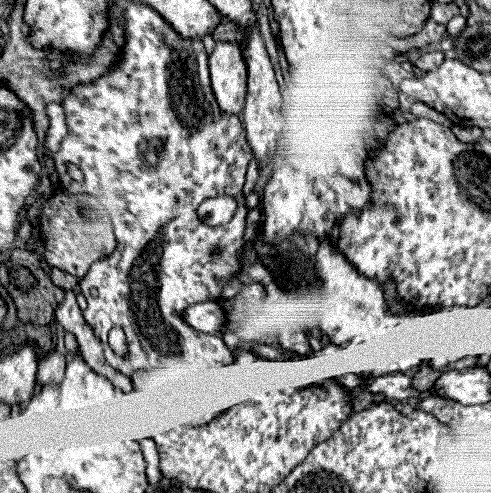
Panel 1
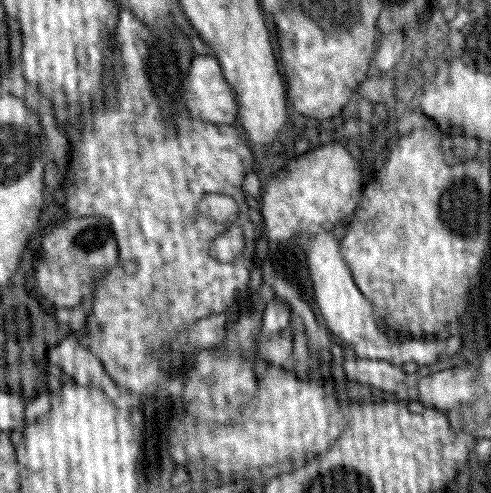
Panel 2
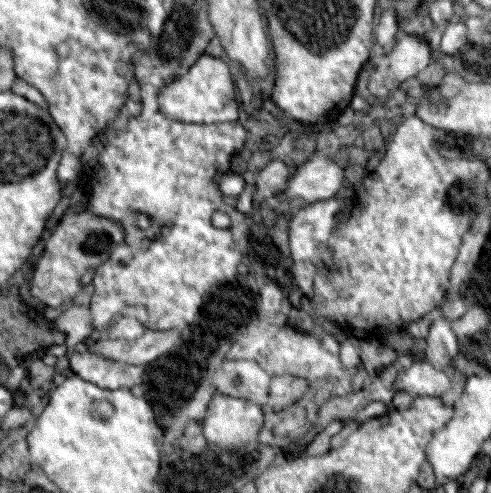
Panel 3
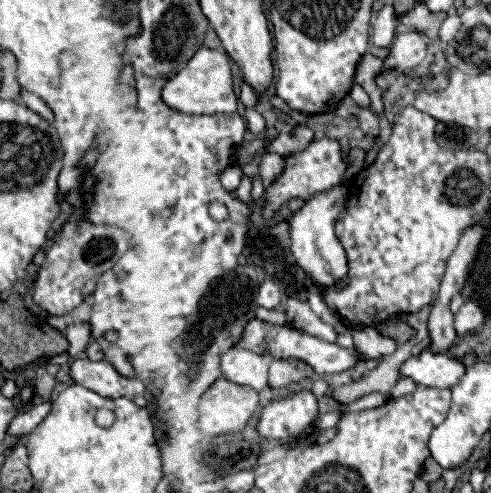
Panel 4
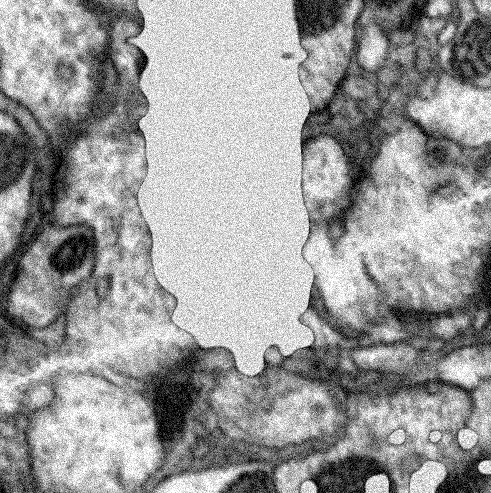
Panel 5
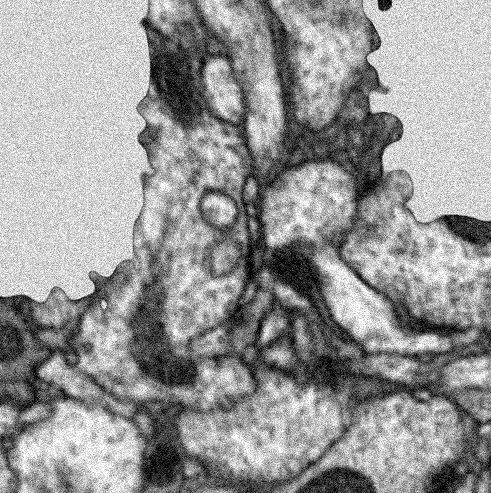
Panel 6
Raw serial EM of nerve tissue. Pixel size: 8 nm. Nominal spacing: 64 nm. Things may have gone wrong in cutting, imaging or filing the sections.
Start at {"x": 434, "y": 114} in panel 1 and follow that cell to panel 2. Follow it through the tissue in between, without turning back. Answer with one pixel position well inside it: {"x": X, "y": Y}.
{"x": 410, "y": 121}

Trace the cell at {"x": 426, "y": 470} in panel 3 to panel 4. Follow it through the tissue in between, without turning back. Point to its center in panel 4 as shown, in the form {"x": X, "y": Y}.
{"x": 431, "y": 471}

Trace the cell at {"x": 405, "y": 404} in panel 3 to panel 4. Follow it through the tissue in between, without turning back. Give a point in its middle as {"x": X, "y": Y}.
{"x": 405, "y": 387}

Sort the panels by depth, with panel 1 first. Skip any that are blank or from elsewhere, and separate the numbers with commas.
1, 6, 2, 5, 4, 3

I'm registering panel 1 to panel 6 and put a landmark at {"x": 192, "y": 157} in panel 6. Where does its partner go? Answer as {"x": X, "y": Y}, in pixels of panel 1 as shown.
{"x": 194, "y": 171}

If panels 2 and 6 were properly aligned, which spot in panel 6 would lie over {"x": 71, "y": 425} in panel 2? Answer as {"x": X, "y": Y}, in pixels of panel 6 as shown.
{"x": 63, "y": 432}

